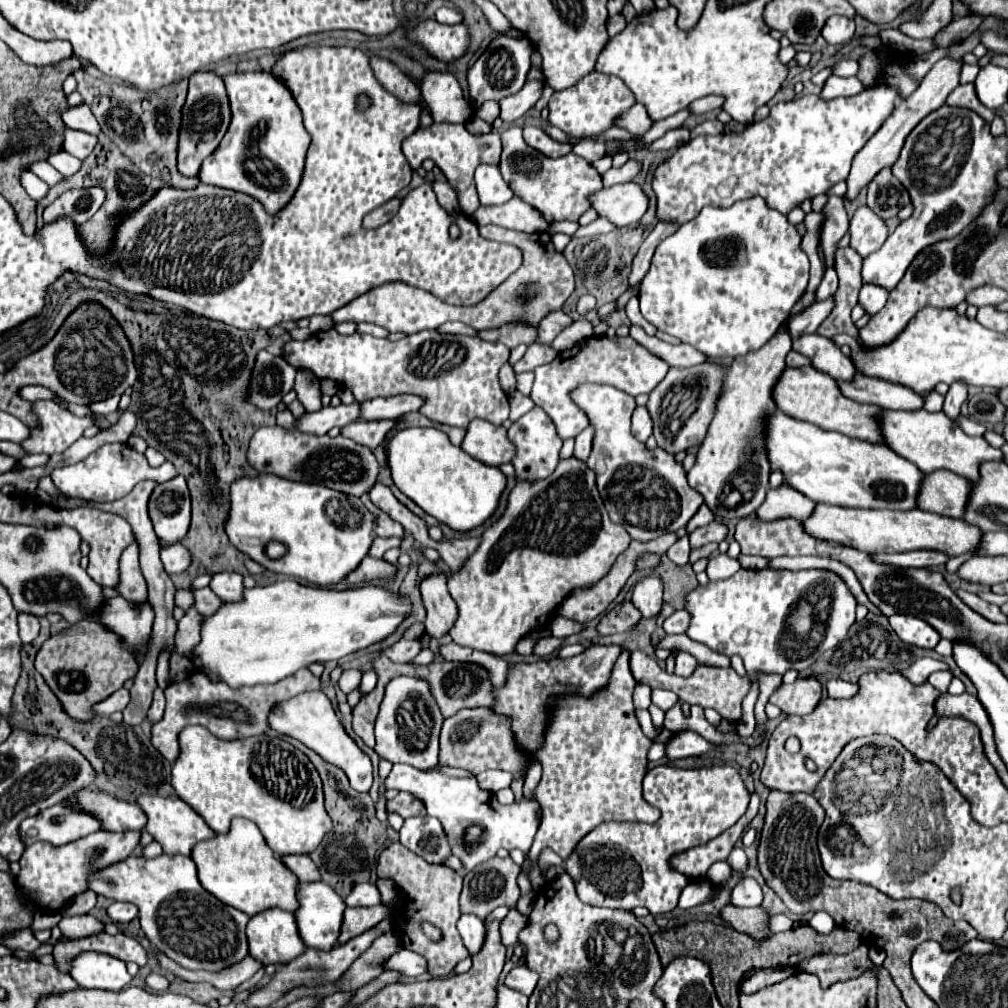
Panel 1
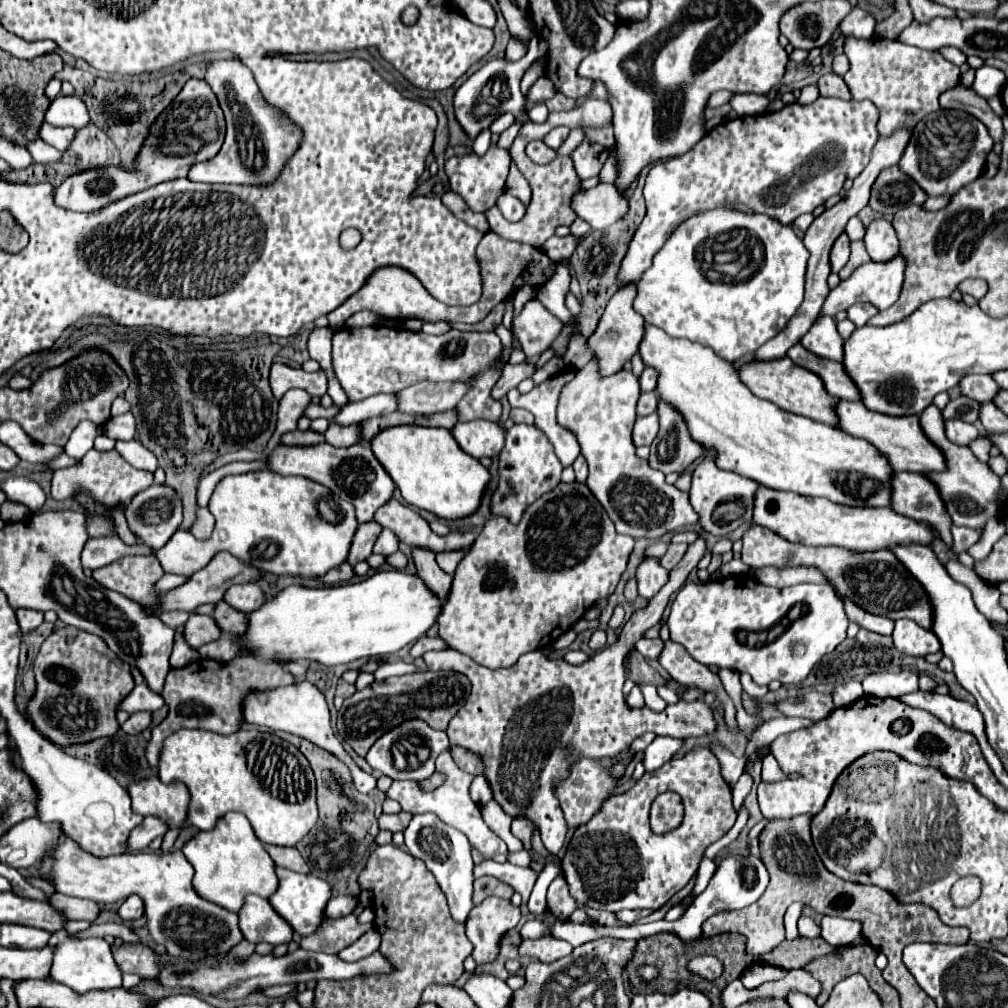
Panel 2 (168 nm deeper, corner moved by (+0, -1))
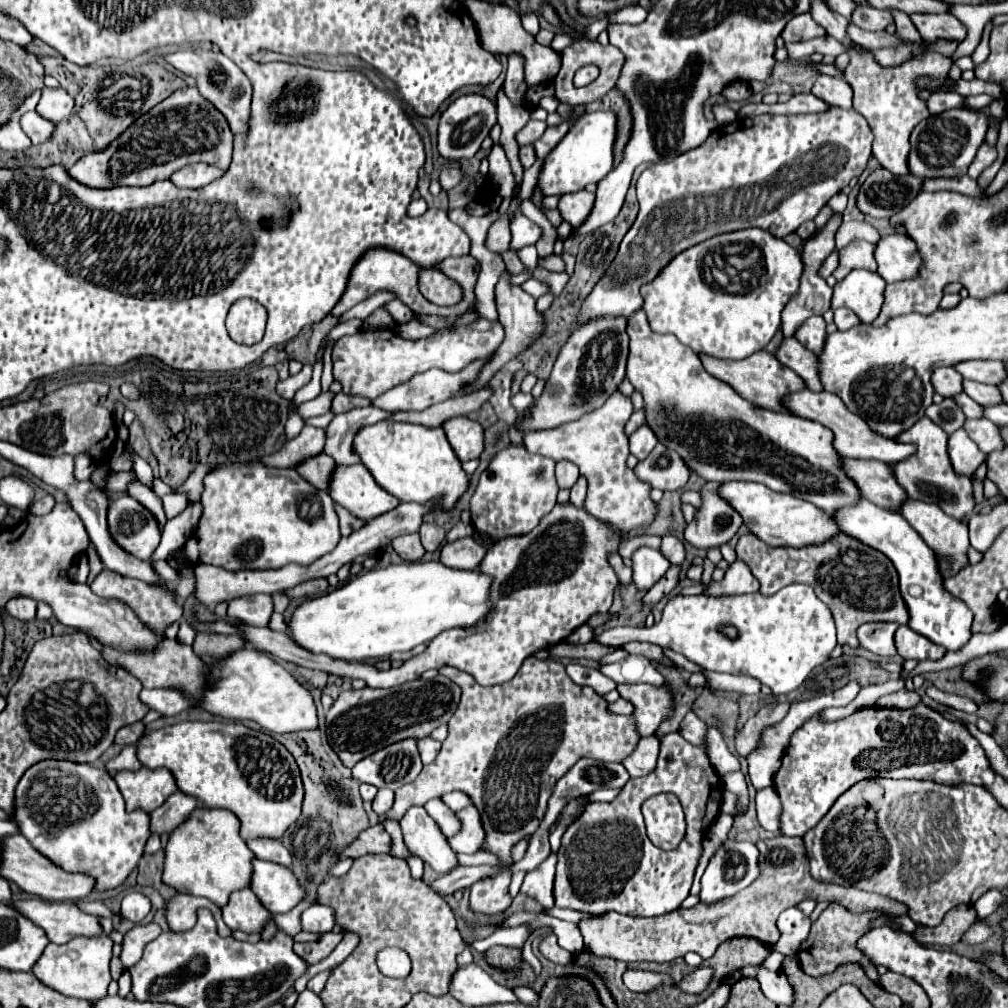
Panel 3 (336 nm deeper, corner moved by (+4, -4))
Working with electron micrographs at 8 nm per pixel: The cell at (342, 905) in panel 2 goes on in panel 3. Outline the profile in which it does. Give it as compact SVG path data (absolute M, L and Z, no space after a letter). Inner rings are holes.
M315 903L309 909L305 909L301 915L301 929L307 933L325 933L331 931L333 927L335 927L333 907Z

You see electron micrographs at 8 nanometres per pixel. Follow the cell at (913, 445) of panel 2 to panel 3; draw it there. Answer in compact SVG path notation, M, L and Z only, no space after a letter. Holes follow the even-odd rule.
M803 389L803 391L797 391L797 393L791 393L789 397L785 397L783 401L791 411L793 415L799 415L799 417L805 417L805 419L811 419L811 421L819 421L821 425L829 427L833 433L835 433L835 449L845 455L845 457L851 457L851 459L877 459L877 461L883 461L887 465L895 465L899 461L905 461L909 459L911 455L915 455L915 445L913 443L901 443L897 441L895 437L885 437L885 435L877 435L867 423L865 419L853 415L845 403L841 403L841 399L837 399L837 395L833 393L827 393L827 391L821 391L821 393L813 393L809 389Z

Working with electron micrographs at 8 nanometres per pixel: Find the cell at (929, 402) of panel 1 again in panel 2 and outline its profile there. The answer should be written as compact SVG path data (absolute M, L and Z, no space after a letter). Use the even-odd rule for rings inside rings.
M935 404L925 408L925 412L921 412L919 422L921 422L921 428L923 428L925 436L937 448L941 448L941 452L945 456L945 464L947 464L945 472L929 472L925 476L941 492L941 500L945 502L945 508L947 508L953 524L955 526L981 528L981 526L985 526L985 522L989 518L1003 518L1005 516L1005 506L1003 506L1003 502L999 502L999 492L1001 492L999 476L995 476L987 464L979 462L969 448L957 448L953 442L947 440L943 416L941 416L941 410Z

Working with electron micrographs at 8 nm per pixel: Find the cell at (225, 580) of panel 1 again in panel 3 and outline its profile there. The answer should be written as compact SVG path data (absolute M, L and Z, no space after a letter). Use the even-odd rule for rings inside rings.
M247 595L241 599L229 601L227 615L231 619L239 619L247 625L265 627L273 613L273 601L269 595Z

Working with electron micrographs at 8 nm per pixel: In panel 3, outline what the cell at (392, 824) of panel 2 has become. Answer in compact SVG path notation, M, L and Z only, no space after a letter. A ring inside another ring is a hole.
M377 823L369 829L365 829L349 847L345 847L341 853L341 859L343 857L357 859L367 853L389 853L389 845L391 845L389 833L383 829L383 825Z

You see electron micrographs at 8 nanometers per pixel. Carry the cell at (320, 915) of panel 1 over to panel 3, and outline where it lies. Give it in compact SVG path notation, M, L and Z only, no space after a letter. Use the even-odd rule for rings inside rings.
M253 859L251 891L273 915L289 913L307 895L307 889L299 883L289 867L261 859Z

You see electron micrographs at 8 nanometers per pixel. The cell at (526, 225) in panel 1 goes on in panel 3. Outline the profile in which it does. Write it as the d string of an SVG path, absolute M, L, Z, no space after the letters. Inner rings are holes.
M513 53L511 57L507 57L507 73L505 73L503 89L515 107L523 107L521 95L525 95L525 87L527 83L523 79L523 57Z

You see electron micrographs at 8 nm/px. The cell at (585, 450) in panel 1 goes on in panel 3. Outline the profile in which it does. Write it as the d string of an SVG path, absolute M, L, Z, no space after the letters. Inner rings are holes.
M581 475L581 477L577 479L577 483L571 487L571 501L573 501L573 505L577 505L577 507L583 507L585 491L587 491L587 483L585 483L585 477Z

